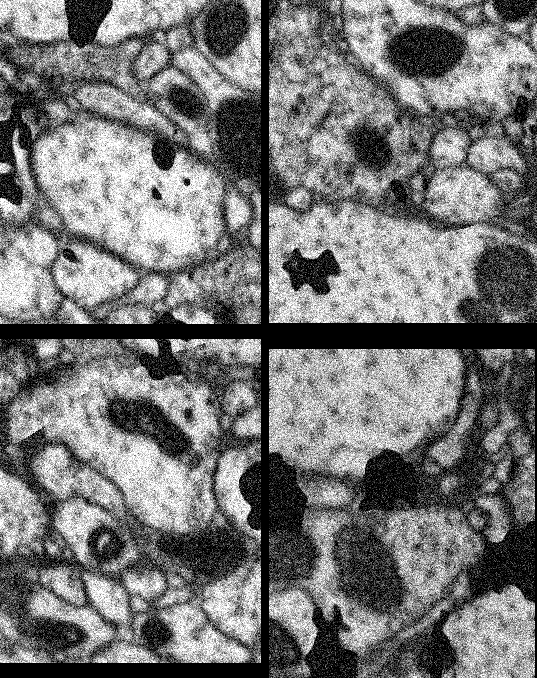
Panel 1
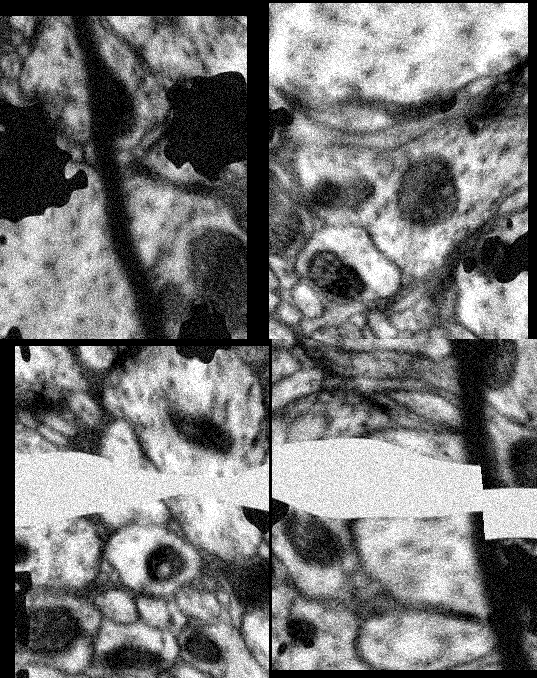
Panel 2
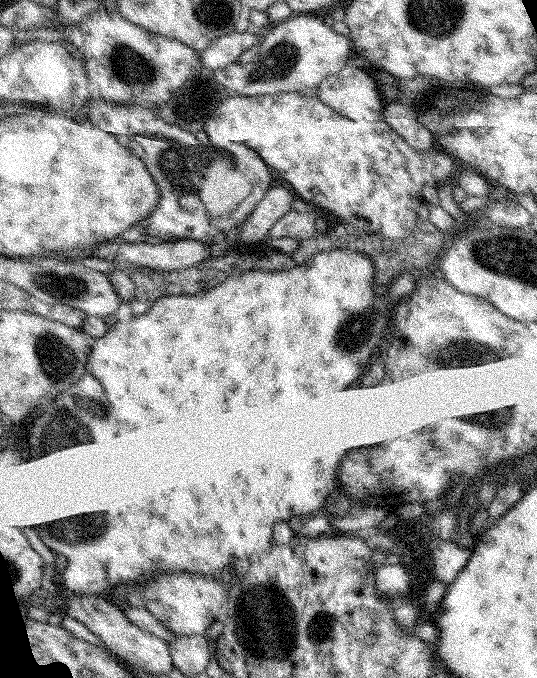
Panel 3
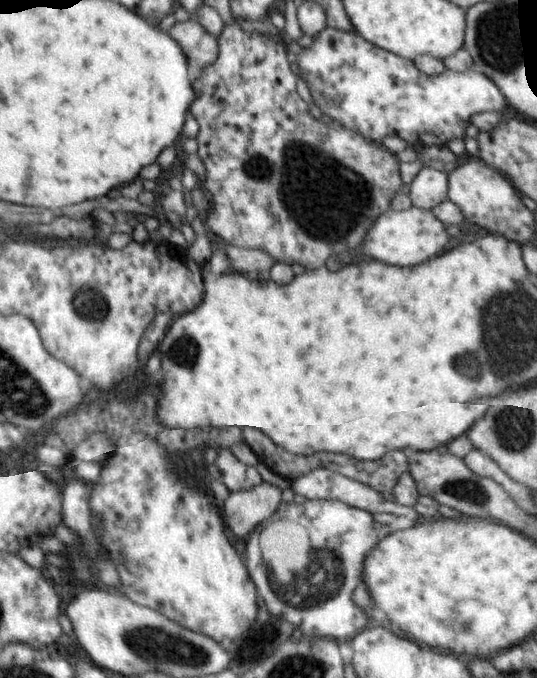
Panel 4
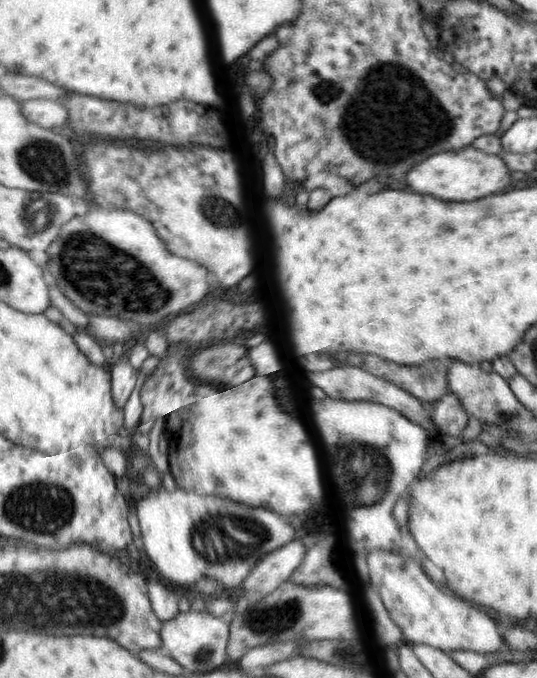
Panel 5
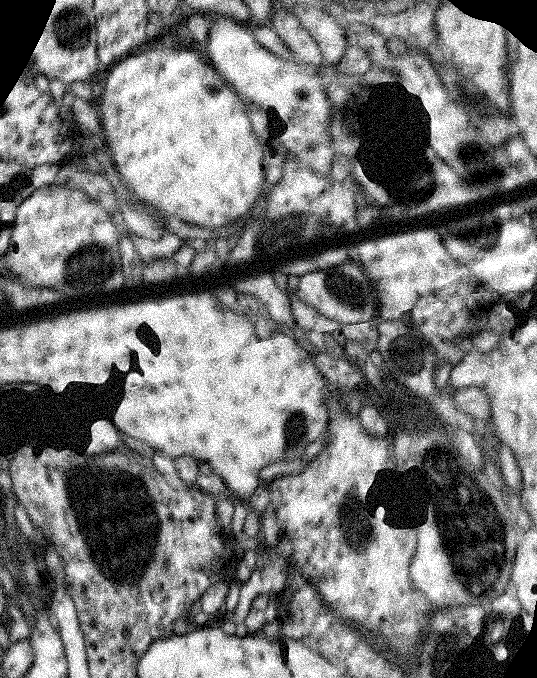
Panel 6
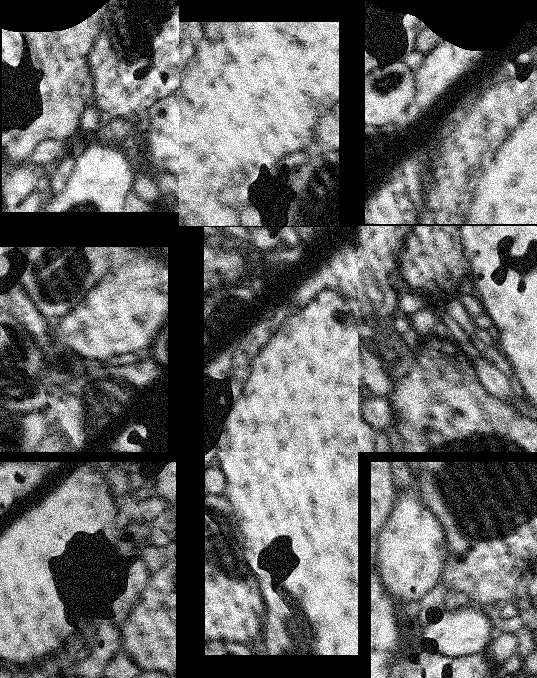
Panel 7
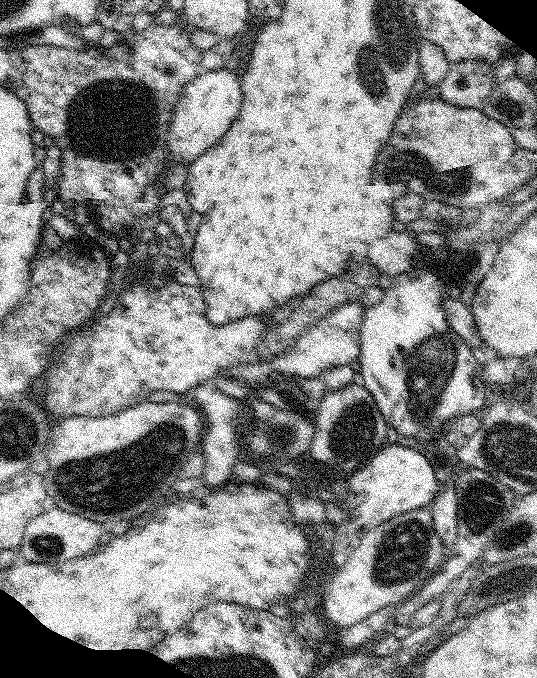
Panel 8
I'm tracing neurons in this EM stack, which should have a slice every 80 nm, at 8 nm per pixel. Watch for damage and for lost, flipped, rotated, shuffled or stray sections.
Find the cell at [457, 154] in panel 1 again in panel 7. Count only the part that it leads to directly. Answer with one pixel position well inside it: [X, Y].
[457, 631]

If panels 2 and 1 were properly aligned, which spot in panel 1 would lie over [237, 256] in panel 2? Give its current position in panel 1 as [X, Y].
[536, 261]

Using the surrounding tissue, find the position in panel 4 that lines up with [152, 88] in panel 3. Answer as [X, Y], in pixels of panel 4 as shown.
[287, 661]

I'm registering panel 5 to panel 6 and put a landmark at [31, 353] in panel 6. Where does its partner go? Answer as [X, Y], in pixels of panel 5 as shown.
[478, 223]

